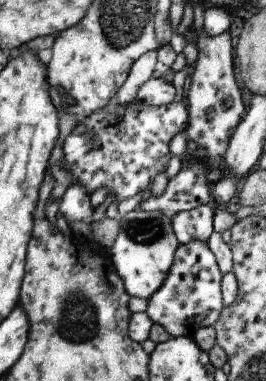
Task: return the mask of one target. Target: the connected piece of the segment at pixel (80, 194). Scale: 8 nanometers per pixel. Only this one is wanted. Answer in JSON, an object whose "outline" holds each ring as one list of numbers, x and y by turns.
{"outline":[[79,181,71,183,59,200,58,212,69,224,73,220,88,221,95,211,91,207,90,196,90,192]]}

